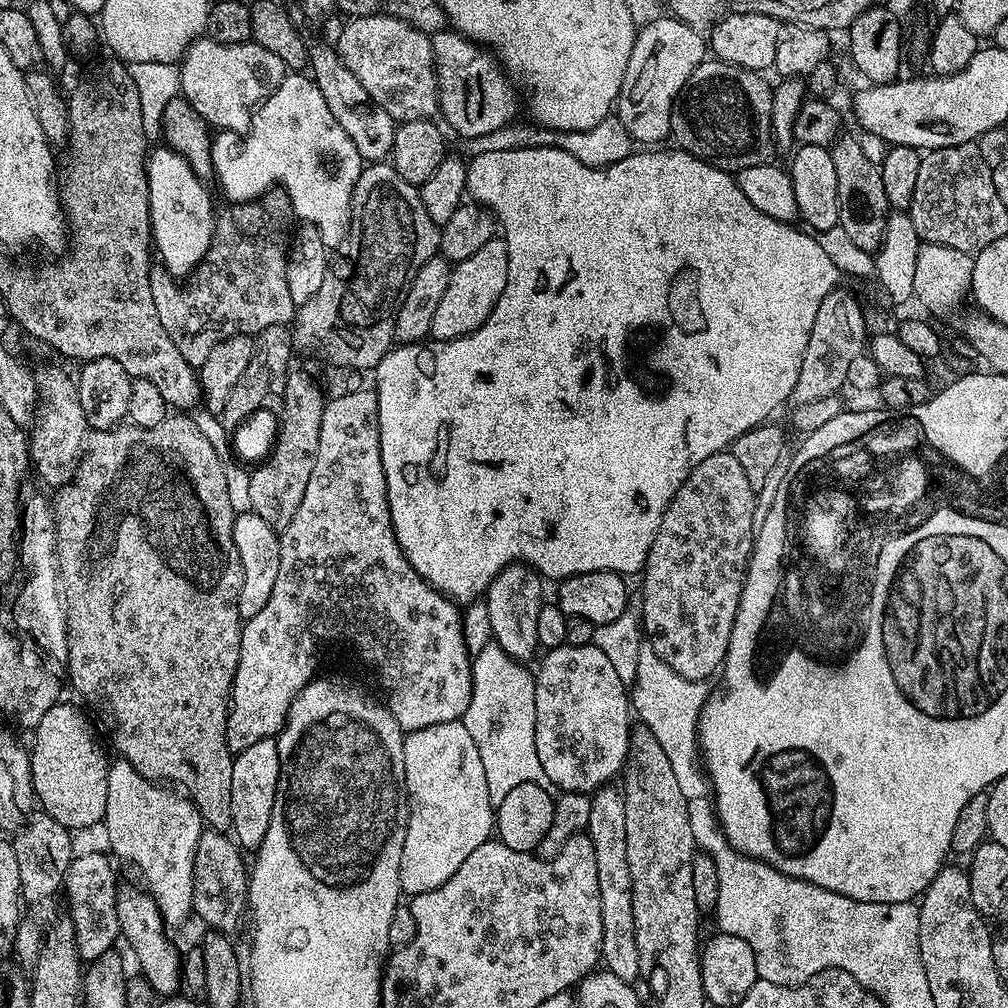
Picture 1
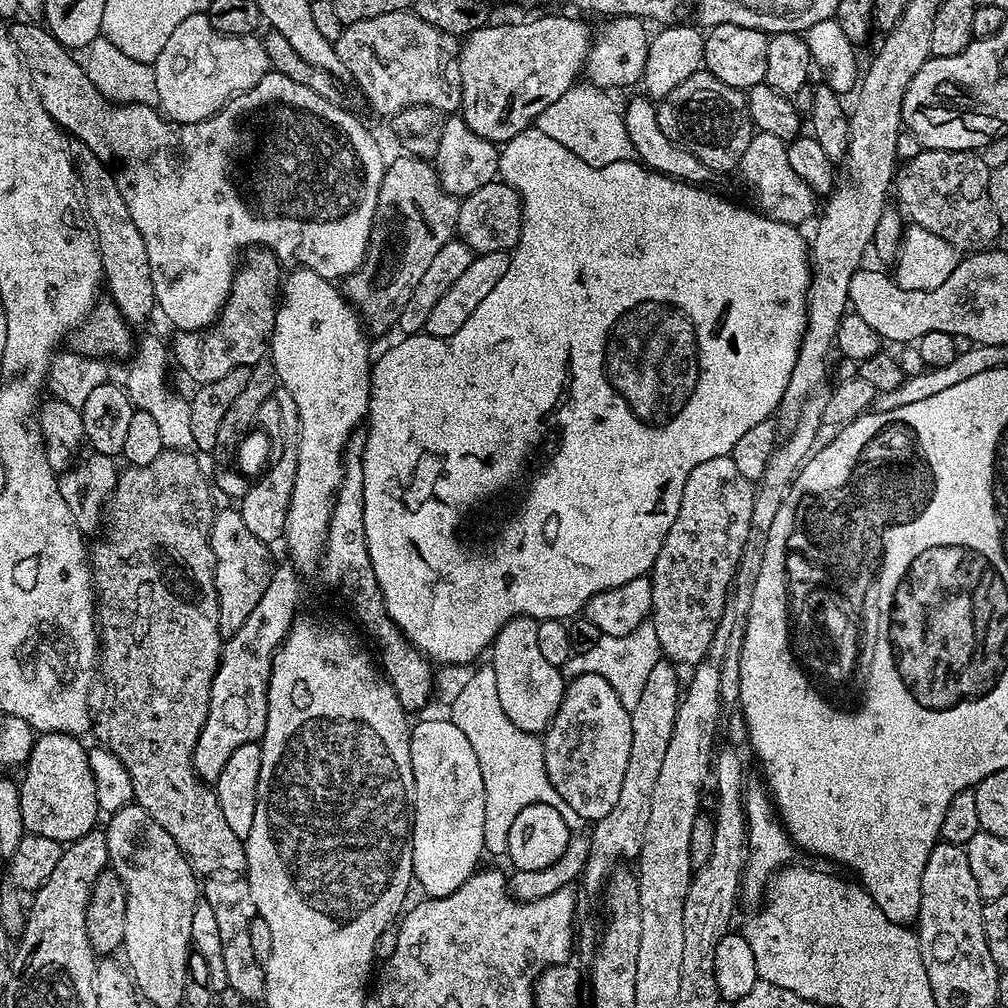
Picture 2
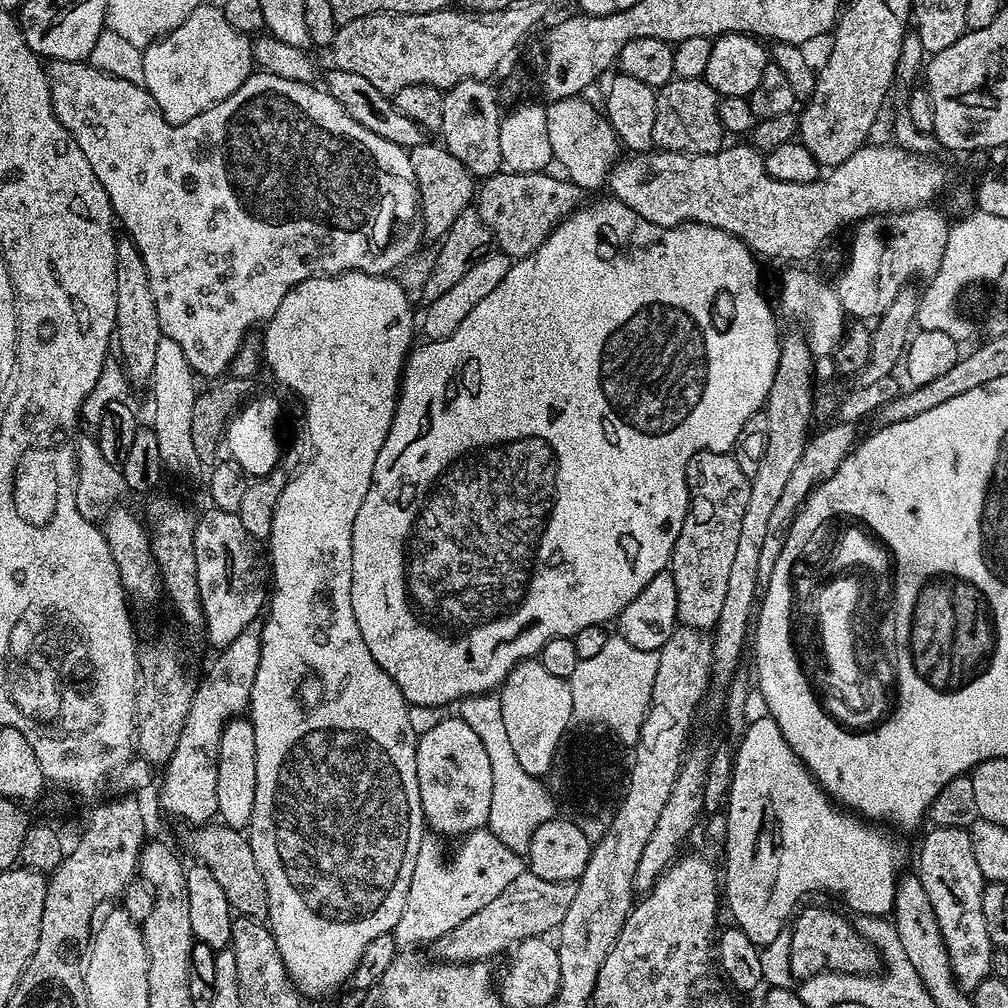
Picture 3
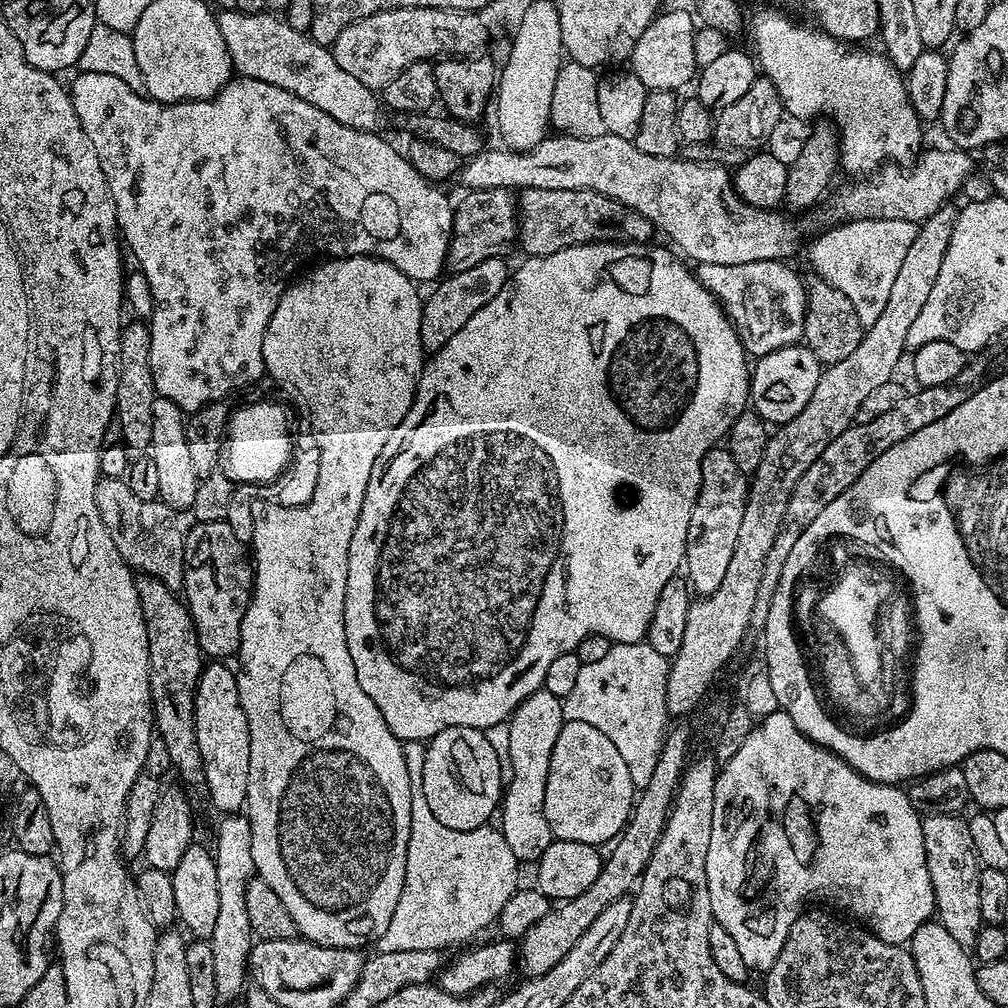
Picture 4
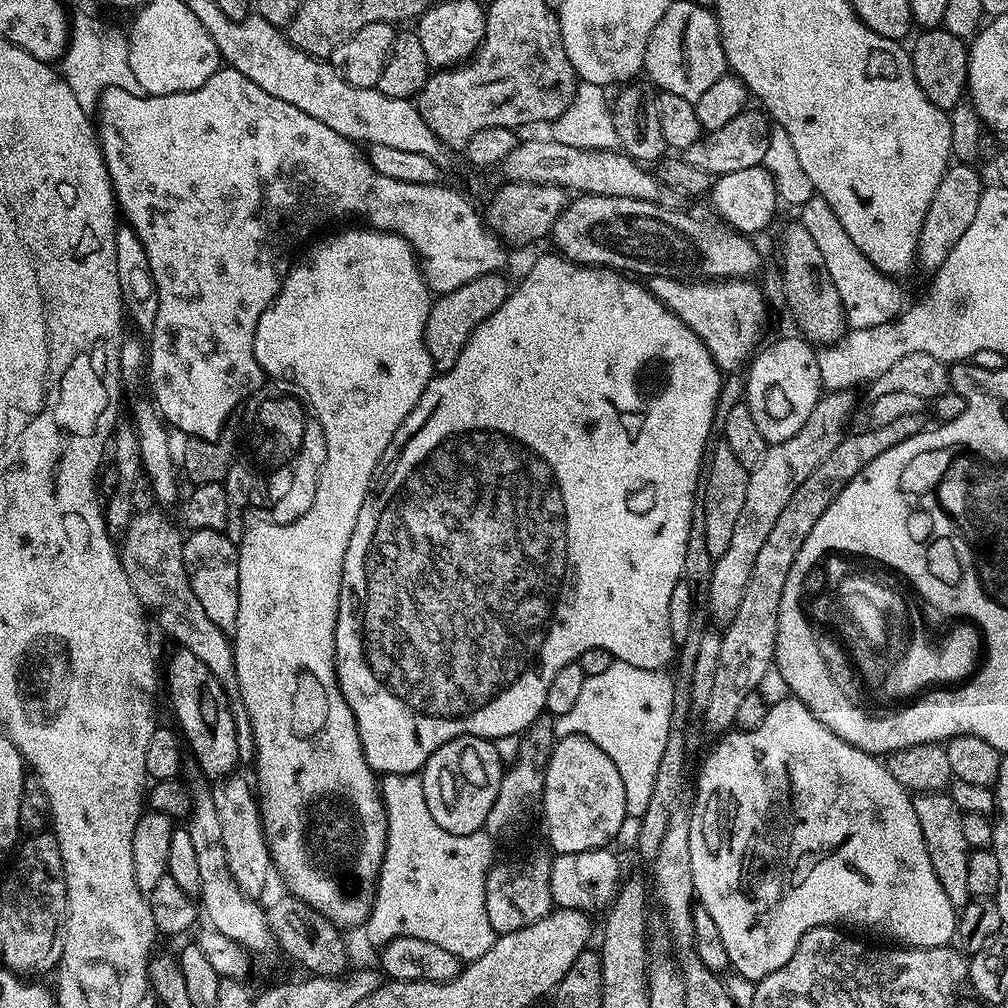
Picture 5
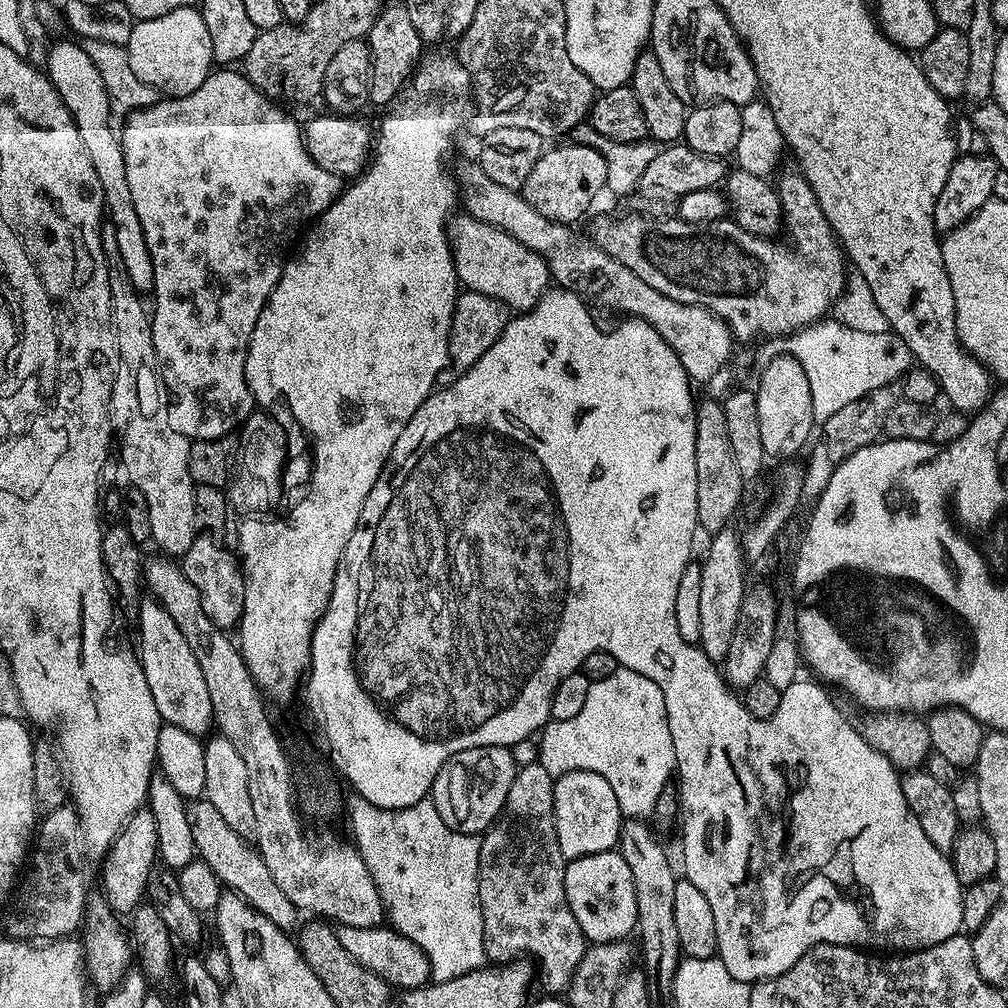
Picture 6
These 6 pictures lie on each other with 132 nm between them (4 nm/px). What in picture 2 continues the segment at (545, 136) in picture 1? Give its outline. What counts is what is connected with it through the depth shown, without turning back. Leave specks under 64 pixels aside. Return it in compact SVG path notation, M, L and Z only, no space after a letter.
M590 82L577 83L557 102L542 110L534 126L556 142L561 142L588 165L601 168L611 162L631 160L636 156L635 148L628 136L623 111L611 96Z

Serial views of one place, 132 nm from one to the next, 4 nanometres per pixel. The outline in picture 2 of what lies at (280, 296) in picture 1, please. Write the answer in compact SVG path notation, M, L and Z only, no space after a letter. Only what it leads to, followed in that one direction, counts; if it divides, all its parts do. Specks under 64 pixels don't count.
M257 247L249 251L236 269L228 301L220 311L220 319L210 328L199 332L177 331L176 337L171 338L170 351L175 367L180 367L193 380L193 385L199 386L216 382L235 368L261 363L270 348L281 292L280 261L266 248Z

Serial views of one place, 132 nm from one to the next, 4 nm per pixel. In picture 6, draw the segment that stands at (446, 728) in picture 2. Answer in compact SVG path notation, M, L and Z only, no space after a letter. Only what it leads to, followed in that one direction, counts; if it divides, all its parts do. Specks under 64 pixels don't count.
M491 744L454 753L442 770L438 770L430 793L438 814L442 814L442 822L450 830L465 832L468 836L487 832L503 813L517 767L508 746Z

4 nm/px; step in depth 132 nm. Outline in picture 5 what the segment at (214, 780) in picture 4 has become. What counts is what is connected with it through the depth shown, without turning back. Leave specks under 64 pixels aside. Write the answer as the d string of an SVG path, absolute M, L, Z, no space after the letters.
M176 650L176 653L172 656L172 661L168 664L168 696L172 699L172 712L176 715L177 722L180 723L181 729L179 728L179 731L182 733L183 743L186 745L186 748L186 743L188 743L188 748L192 751L191 759L202 771L204 771L205 776L209 778L224 778L229 774L235 773L237 771L236 763L241 763L242 760L240 751L238 750L238 742L241 737L238 733L236 733L236 720L232 717L231 710L228 709L228 700L230 700L229 693L224 691L224 686L220 683L220 680L218 678L214 678L214 674L210 674L210 670L206 666L206 662L202 662L199 658L194 658L194 654L190 654L189 652L185 652L183 650Z

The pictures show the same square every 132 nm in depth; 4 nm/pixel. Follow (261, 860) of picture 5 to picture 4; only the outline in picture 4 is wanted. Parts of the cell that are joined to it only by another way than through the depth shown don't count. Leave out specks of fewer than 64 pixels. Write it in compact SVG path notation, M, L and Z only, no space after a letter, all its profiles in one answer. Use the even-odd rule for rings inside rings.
M224 814L216 828L216 869L218 870L218 918L210 938L214 950L214 982L217 1001L232 1000L245 991L250 980L248 956L254 937L246 915L246 886L254 879L254 854L250 854L250 822L244 814ZM245 983L245 984L244 984Z

